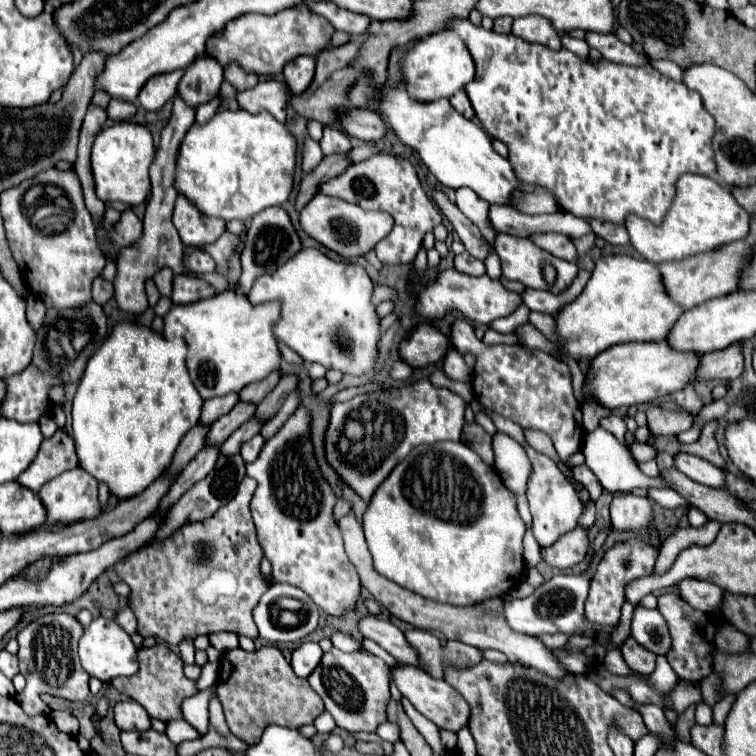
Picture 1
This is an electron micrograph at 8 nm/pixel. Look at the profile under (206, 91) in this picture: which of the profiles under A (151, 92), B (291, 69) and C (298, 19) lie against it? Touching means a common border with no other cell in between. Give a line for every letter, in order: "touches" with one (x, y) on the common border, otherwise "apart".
A: touches (178, 81)
B: apart
C: touches (216, 60)

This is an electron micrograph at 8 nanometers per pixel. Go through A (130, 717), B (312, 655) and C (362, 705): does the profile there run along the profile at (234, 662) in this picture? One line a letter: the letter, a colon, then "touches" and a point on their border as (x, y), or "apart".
A: apart
B: touches (296, 673)
C: touches (316, 693)

